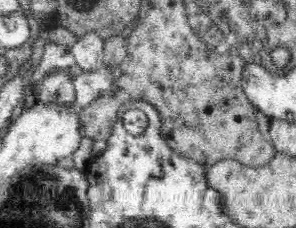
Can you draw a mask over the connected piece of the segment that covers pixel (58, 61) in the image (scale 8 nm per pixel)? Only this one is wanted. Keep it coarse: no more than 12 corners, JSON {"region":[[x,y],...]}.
{"region":[[46,42],[29,82],[37,86],[52,71],[76,60],[69,45]]}

